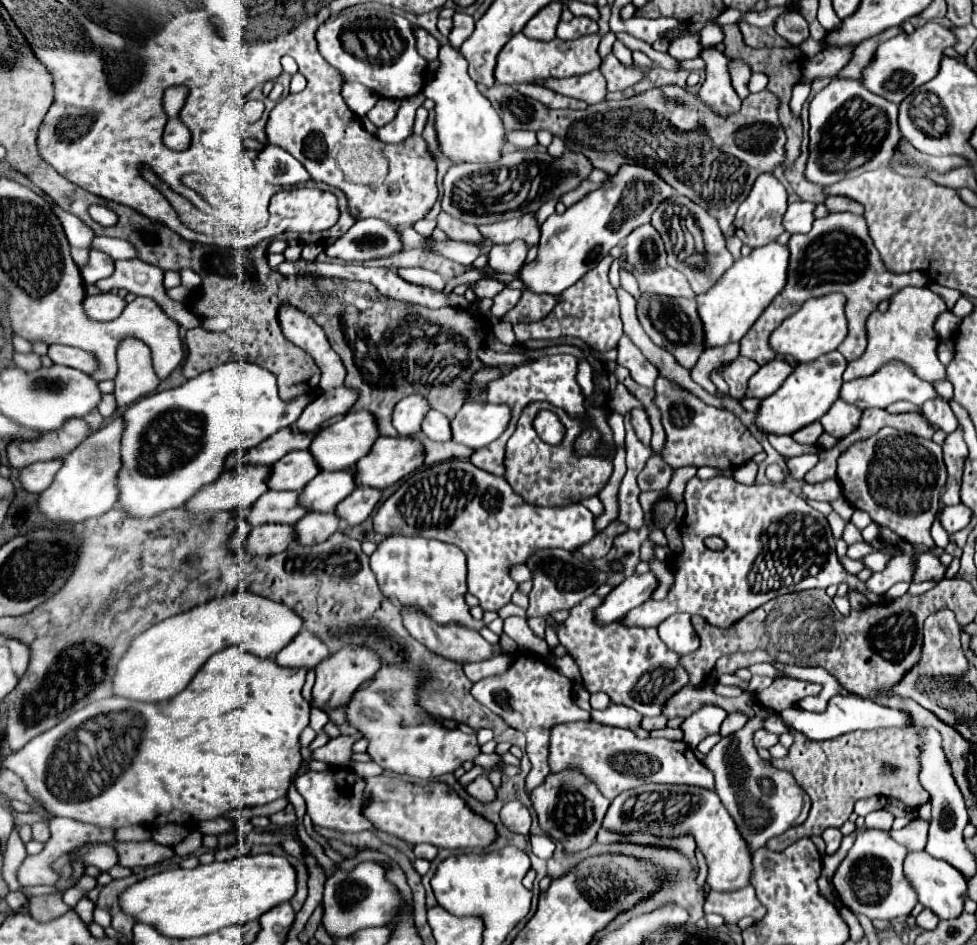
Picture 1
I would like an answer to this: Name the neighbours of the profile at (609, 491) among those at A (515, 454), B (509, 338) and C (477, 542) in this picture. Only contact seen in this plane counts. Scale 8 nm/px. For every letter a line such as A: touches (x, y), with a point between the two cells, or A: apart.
A: touches (609, 477)
B: apart
C: touches (593, 525)

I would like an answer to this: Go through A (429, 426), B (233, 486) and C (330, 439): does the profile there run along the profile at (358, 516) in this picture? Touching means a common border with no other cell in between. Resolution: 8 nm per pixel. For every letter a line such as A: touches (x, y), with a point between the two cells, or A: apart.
A: apart
B: apart
C: apart

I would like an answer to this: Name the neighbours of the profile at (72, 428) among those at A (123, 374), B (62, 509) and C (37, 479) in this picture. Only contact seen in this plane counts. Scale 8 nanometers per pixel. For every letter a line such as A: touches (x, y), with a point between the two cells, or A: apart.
A: apart
B: touches (78, 445)
C: touches (41, 461)

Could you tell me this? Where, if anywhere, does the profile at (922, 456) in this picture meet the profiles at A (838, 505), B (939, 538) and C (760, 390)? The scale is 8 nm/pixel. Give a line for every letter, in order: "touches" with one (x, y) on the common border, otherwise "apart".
A: touches (849, 501)
B: touches (932, 524)
C: apart

